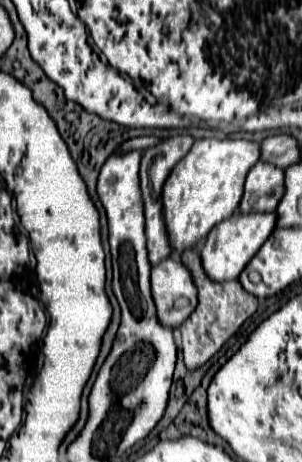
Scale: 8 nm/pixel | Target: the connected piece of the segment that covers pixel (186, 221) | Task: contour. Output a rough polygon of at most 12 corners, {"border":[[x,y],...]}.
{"border":[[198,139],[162,191],[176,253],[238,209],[260,143]]}

